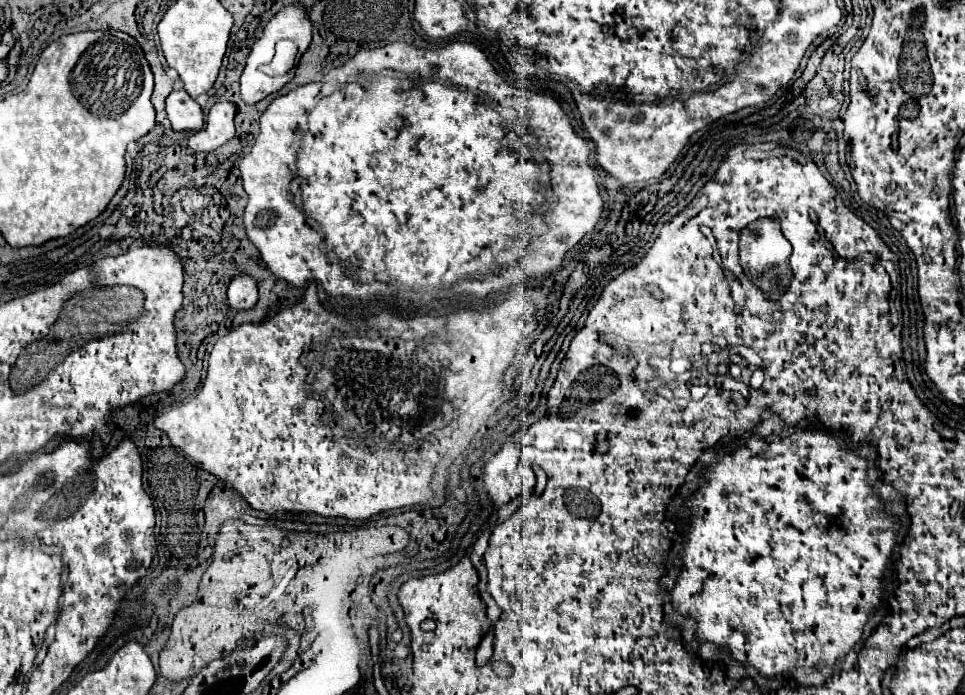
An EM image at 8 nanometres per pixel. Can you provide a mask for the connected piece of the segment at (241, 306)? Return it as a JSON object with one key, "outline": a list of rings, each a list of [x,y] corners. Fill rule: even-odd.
{"outline":[[[238,274],[228,286],[228,304],[236,310],[248,310],[258,300],[256,280],[248,274]]]}

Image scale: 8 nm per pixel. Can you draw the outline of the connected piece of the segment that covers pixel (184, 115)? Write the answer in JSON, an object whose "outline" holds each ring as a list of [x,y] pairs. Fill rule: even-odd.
{"outline":[[[186,90],[172,92],[166,98],[166,114],[174,130],[200,130],[204,126],[204,112]]]}

